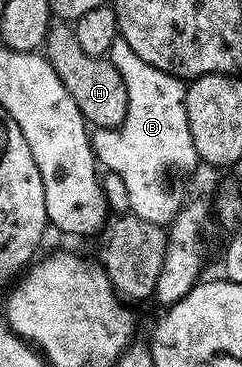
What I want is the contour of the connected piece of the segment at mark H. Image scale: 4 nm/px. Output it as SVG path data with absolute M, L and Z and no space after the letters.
M52 24L47 33L45 56L92 128L113 129L124 121L128 113L128 92L120 72L113 67L108 58L86 54L78 44L75 30L70 24Z

